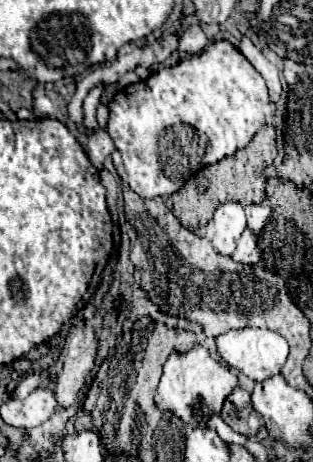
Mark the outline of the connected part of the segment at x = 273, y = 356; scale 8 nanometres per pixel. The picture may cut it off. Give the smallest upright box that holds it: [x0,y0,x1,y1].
[215,328,289,382]

